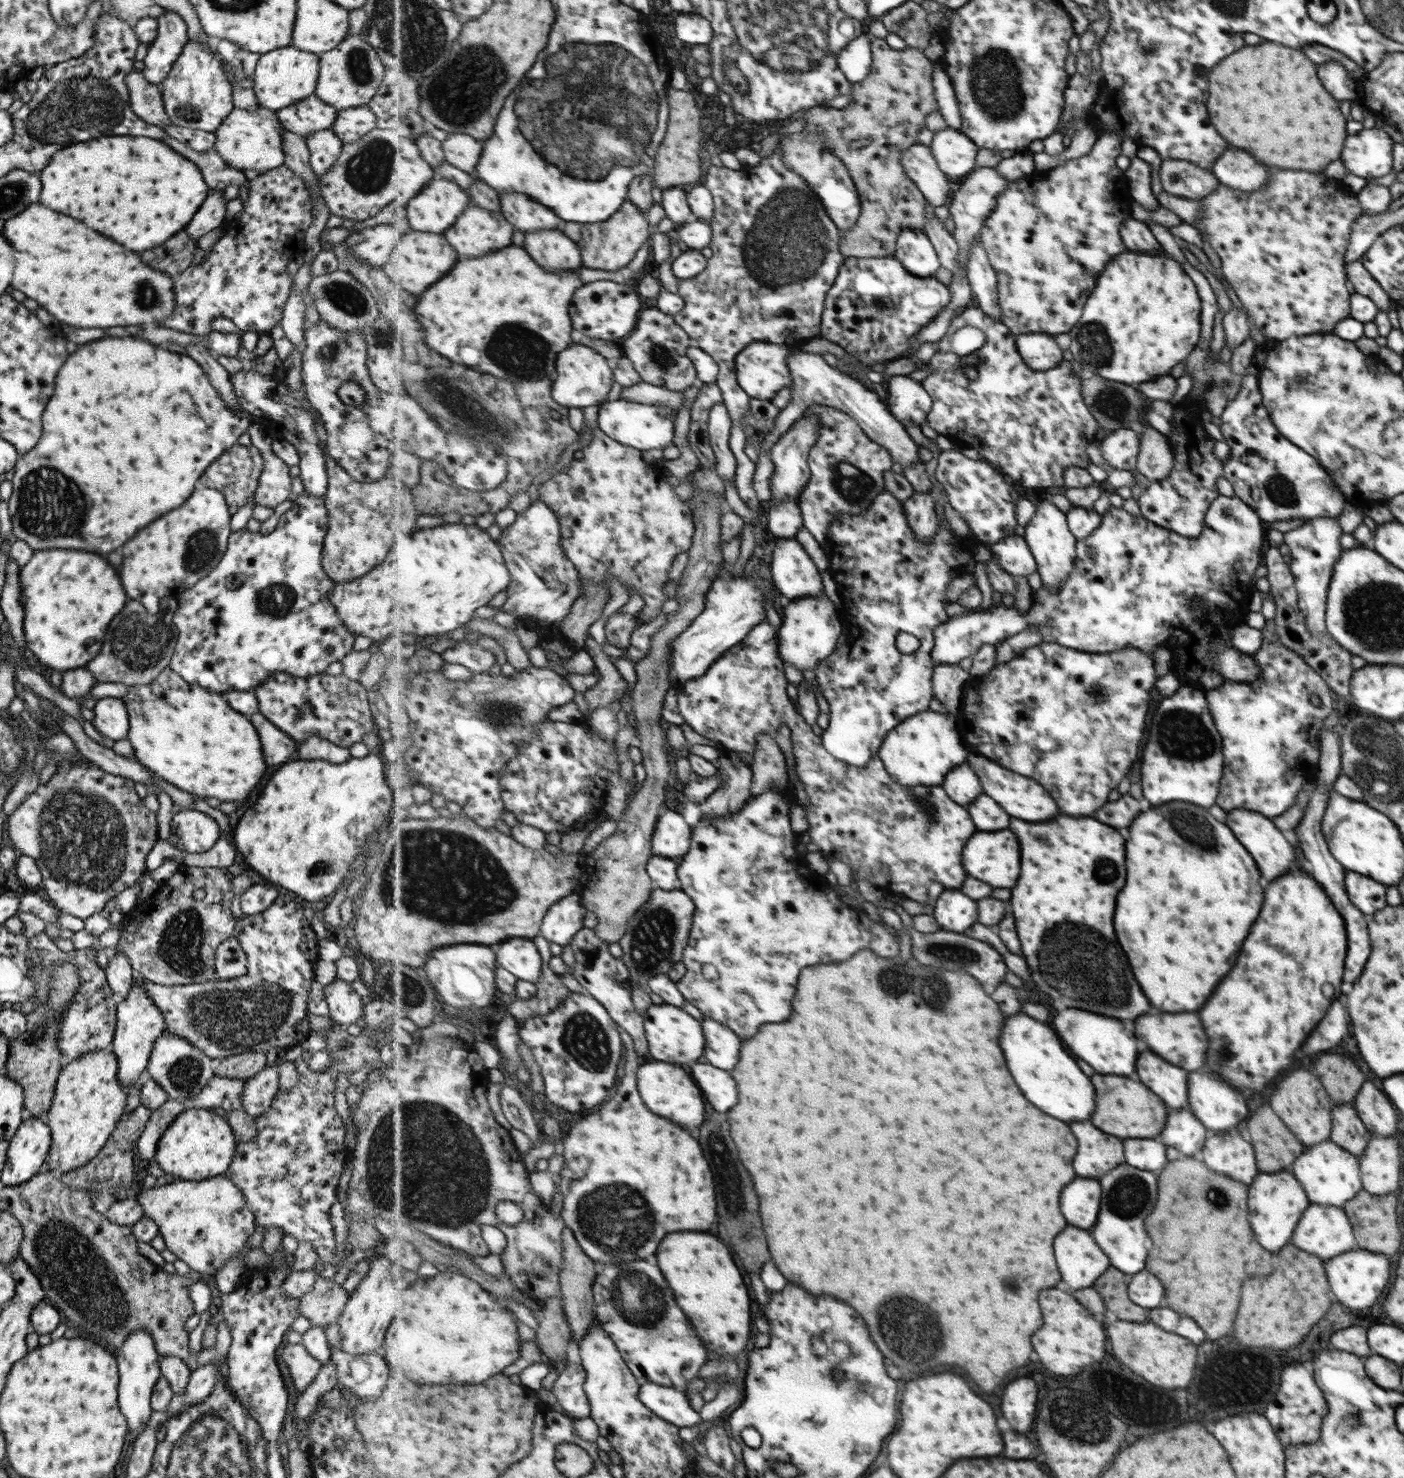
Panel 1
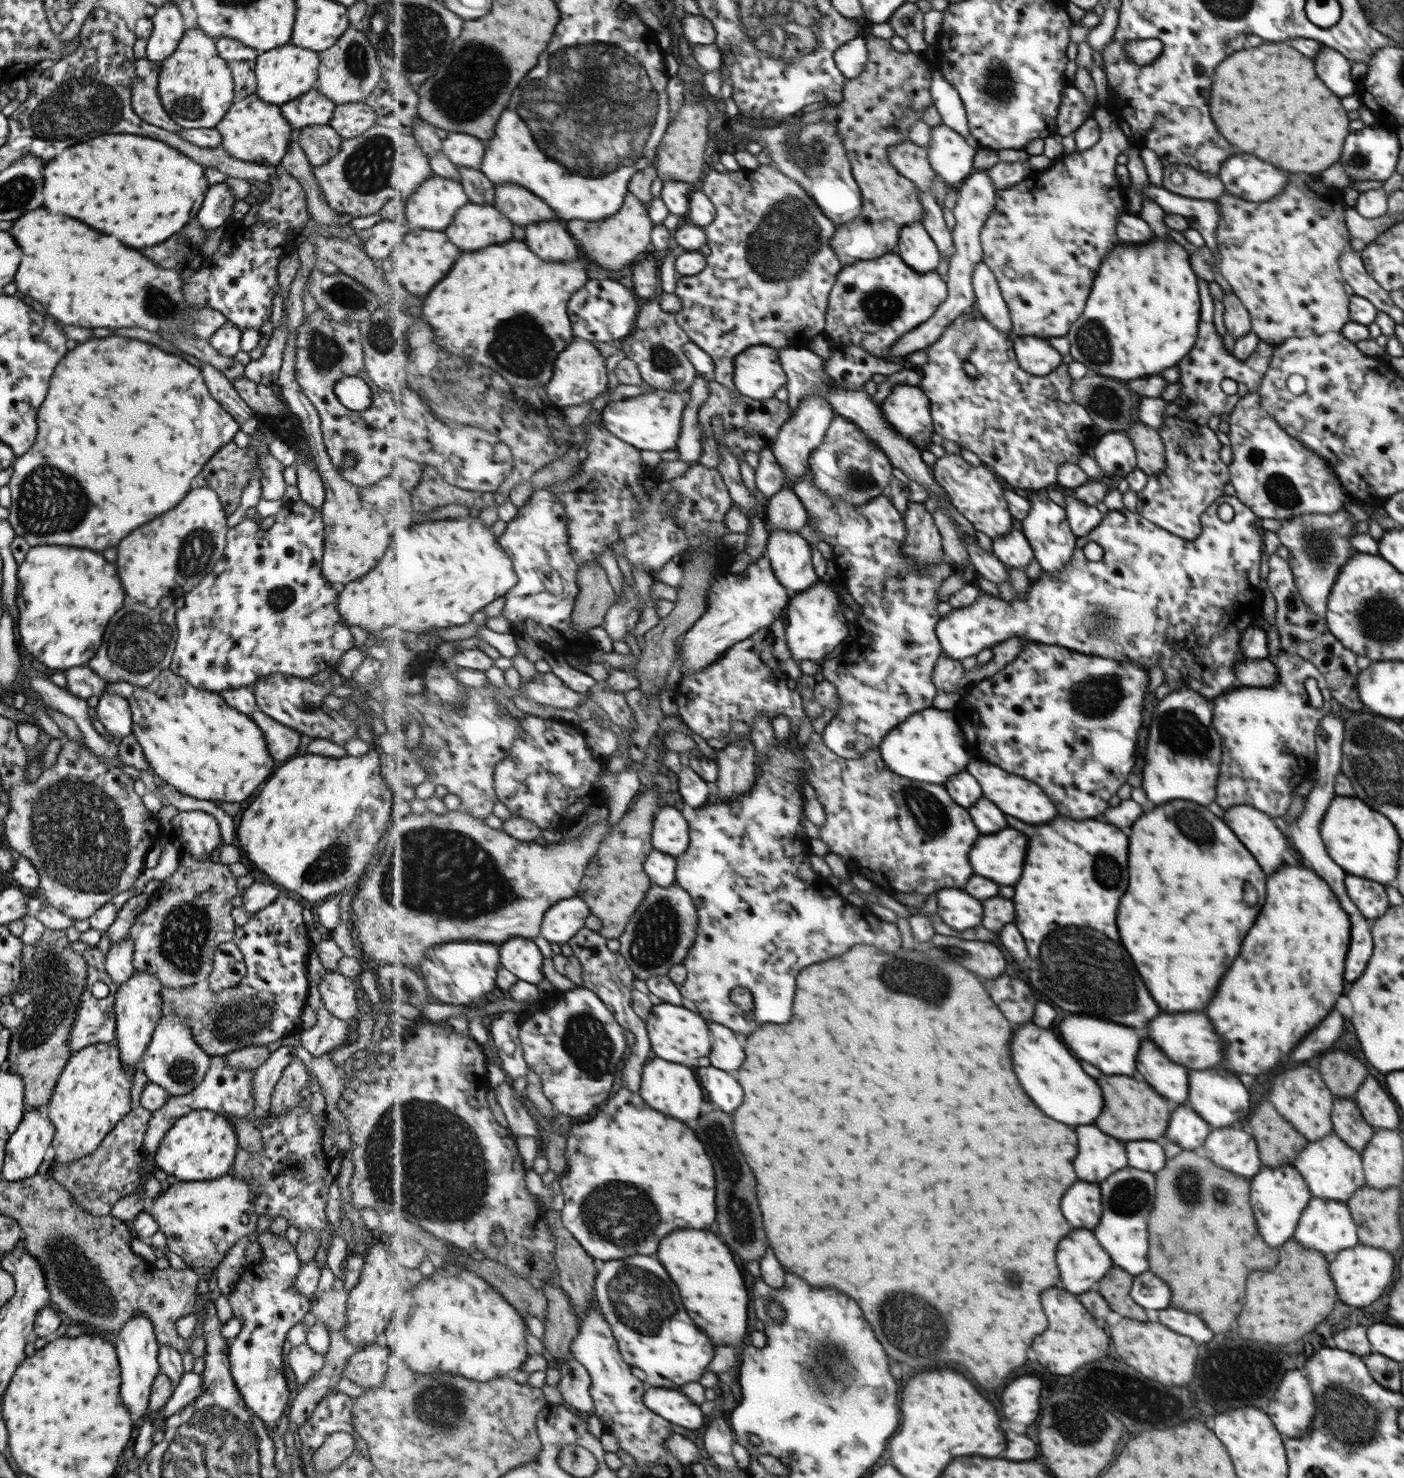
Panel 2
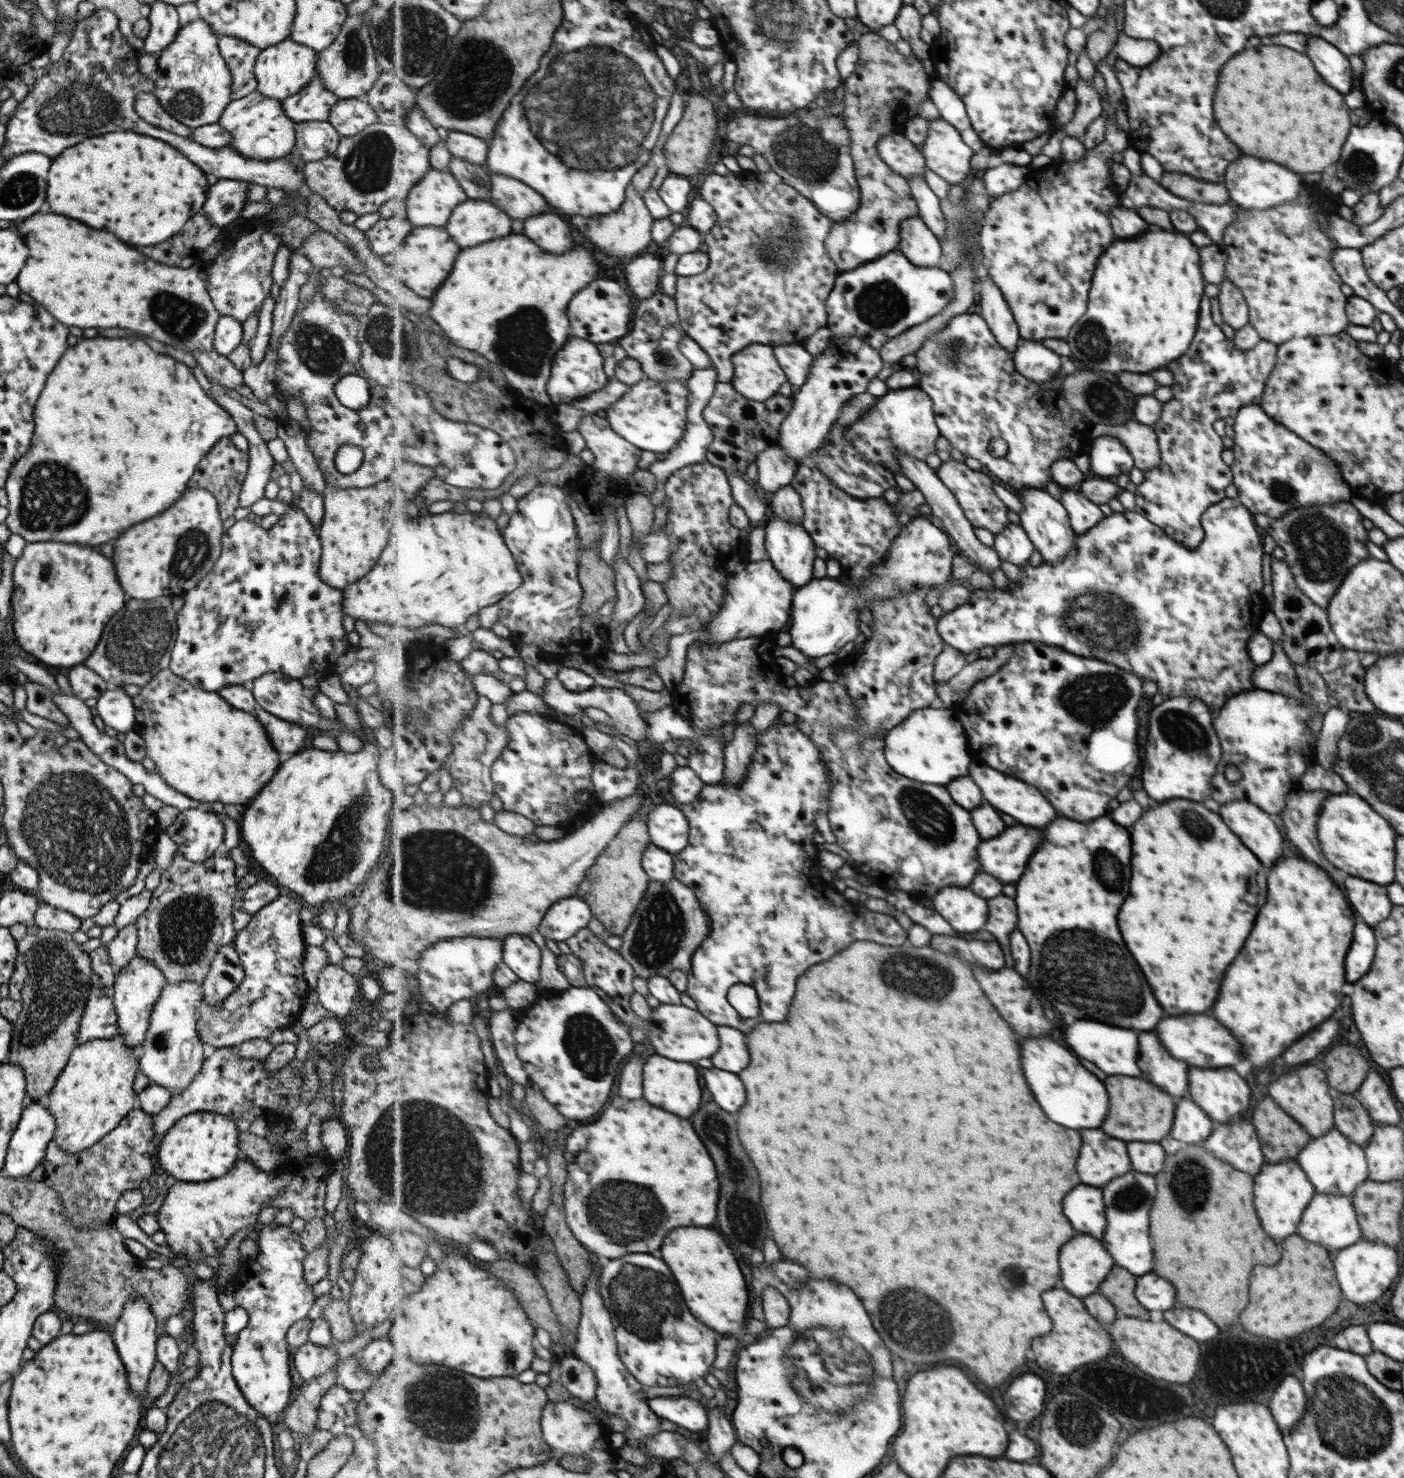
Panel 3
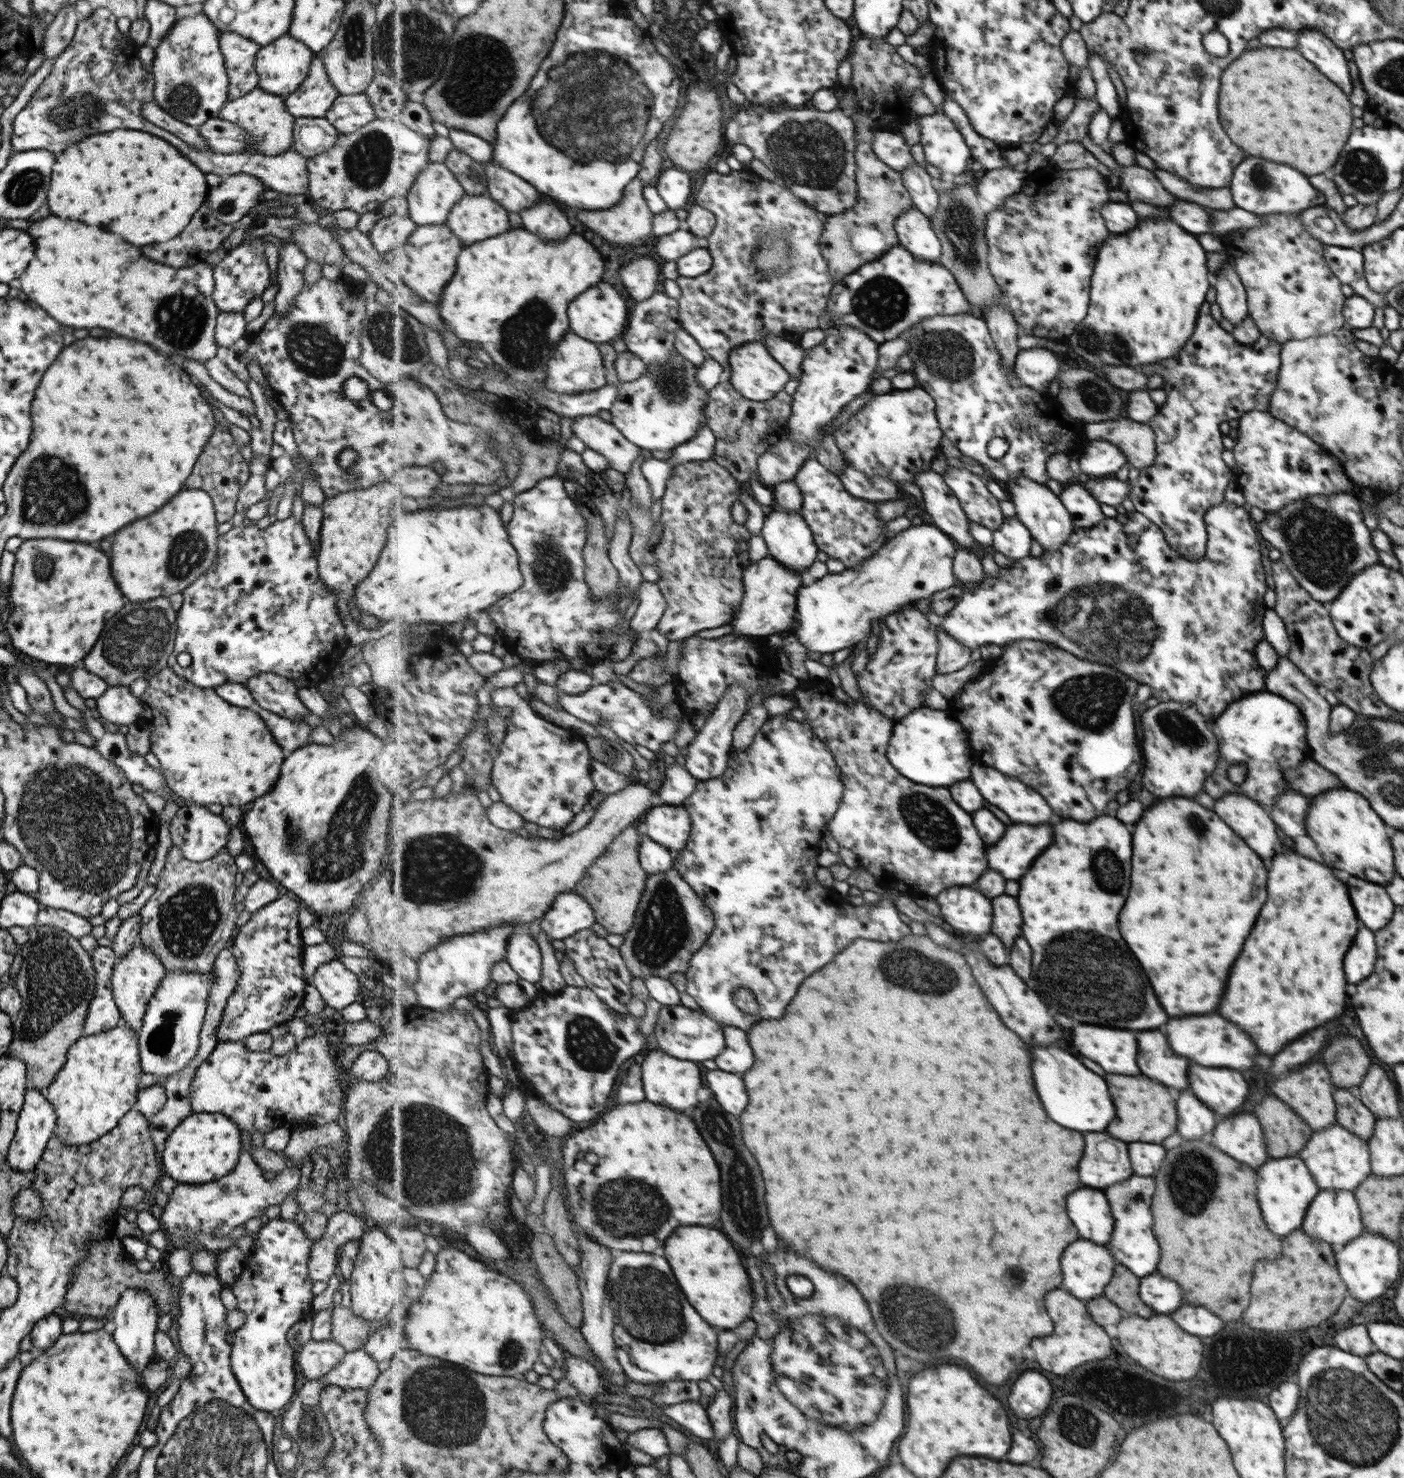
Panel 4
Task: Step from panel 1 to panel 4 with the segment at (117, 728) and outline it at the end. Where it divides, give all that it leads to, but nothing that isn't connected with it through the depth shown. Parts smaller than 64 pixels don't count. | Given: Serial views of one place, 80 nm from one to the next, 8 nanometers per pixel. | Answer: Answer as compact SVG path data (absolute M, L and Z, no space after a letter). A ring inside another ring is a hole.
M108 686L95 702L100 717L111 726L136 723L141 714L138 698L133 696L128 686Z

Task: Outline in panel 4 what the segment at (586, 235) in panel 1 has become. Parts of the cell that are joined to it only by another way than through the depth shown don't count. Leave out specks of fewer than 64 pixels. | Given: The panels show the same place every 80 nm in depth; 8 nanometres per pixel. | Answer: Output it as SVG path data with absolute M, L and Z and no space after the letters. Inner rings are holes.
M641 177L634 178L624 190L624 197L619 204L609 210L583 210L579 220L589 226L593 232L603 236L607 242L621 246L636 246L645 249L645 242L654 234L655 213L650 209L644 195L644 182Z

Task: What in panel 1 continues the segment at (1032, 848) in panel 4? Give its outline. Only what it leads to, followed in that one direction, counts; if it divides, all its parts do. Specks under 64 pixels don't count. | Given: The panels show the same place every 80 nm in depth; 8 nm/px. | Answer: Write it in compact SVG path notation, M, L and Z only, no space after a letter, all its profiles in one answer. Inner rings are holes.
M977 832L969 846L965 846L965 868L971 877L978 878L996 888L1015 888L1021 874L1021 844L1015 832Z

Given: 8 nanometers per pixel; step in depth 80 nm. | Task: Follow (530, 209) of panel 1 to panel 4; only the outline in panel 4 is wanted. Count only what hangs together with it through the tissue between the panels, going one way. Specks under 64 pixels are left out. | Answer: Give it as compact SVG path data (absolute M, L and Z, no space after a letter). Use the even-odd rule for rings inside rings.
M491 160L485 164L489 181L490 196L500 202L508 211L523 212L531 208L541 198L539 190L525 182L521 176L503 168Z

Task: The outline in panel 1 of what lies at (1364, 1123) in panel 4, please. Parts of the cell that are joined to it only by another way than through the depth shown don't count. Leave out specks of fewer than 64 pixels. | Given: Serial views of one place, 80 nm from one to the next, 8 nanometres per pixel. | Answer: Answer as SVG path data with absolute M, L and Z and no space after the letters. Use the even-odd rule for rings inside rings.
M1341 1103L1333 1109L1333 1132L1330 1139L1337 1146L1359 1158L1364 1153L1363 1148L1368 1144L1369 1136L1371 1132L1360 1121L1355 1107Z

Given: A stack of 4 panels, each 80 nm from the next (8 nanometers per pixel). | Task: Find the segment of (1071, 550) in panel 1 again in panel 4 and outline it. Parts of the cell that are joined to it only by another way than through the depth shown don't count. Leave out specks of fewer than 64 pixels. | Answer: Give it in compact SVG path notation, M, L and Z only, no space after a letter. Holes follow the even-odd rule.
M1027 475L1011 479L1004 484L1010 494L1010 501L1014 504L1016 515L1029 528L1035 541L1041 544L1044 551L1054 551L1063 545L1075 528L1072 517L1063 503L1046 484L1037 482Z

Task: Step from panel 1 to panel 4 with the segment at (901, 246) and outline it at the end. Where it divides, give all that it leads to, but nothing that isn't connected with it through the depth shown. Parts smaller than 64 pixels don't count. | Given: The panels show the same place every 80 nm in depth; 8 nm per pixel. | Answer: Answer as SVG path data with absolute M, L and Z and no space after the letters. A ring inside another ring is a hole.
M913 205L896 220L900 244L922 261L937 262L942 257L942 242L930 218Z

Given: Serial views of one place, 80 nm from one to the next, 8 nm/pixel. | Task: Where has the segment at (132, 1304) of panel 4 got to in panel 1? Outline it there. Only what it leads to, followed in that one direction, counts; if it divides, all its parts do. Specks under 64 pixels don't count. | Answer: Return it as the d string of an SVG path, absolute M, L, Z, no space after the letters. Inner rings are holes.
M133 1330L125 1336L123 1346L117 1349L117 1368L119 1368L119 1412L125 1416L131 1432L139 1434L151 1416L150 1394L155 1381L160 1377L160 1356L153 1348L153 1342L147 1330Z

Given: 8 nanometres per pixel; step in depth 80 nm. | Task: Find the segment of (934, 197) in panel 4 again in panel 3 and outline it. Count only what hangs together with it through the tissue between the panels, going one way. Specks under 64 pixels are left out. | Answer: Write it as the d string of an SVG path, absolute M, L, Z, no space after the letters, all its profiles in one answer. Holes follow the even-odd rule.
M917 175L908 179L911 183L913 196L920 207L920 217L928 223L929 228L942 240L946 237L947 221L943 214L940 199L931 190L923 175Z

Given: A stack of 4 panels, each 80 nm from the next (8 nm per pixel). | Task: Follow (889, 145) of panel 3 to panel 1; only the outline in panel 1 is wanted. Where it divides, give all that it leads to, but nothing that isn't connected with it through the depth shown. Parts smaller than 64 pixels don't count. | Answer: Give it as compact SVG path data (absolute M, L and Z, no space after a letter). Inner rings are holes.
M913 145L903 152L901 160L909 178L916 182L933 206L943 206L951 200L956 183L941 170L931 146Z

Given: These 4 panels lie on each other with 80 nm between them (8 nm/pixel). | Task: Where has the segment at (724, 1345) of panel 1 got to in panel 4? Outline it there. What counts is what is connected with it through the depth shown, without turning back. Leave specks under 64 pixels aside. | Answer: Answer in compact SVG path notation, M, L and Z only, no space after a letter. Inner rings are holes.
M683 1226L673 1234L673 1238L669 1238L665 1256L669 1258L687 1298L709 1324L723 1330L735 1330L739 1324L749 1320L755 1304L753 1284L741 1264L739 1252L723 1232L707 1226Z

